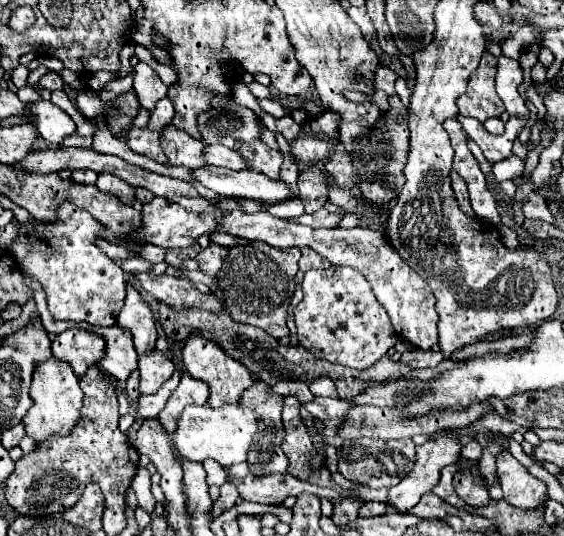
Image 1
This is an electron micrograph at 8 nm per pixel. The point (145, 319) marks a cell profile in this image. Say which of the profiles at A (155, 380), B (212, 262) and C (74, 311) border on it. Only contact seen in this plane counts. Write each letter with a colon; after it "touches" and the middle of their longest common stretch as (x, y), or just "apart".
A: touches (147, 351)
B: apart
C: touches (123, 304)

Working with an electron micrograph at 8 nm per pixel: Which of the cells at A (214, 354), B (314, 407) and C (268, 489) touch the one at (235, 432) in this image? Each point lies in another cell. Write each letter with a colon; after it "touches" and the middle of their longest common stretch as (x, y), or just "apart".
A: touches (223, 404)
B: apart
C: touches (235, 463)

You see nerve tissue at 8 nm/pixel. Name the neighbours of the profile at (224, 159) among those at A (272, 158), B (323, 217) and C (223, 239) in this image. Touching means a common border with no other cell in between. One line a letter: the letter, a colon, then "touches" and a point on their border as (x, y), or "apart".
A: touches (241, 157)
B: apart
C: apart

